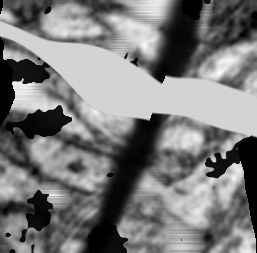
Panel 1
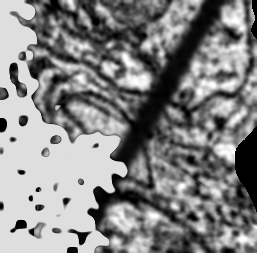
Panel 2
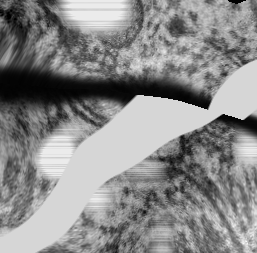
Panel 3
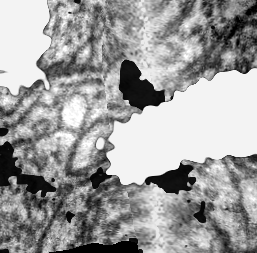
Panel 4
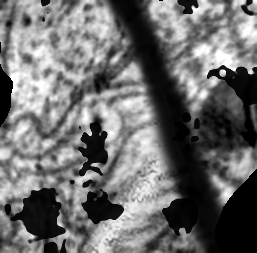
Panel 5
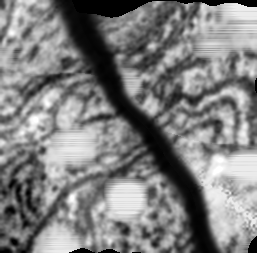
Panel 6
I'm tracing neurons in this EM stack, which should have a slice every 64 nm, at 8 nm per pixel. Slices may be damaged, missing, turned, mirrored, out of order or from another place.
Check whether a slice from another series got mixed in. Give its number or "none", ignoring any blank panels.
1

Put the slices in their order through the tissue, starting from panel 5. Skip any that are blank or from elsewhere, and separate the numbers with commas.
5, 4, 6, 2, 3

